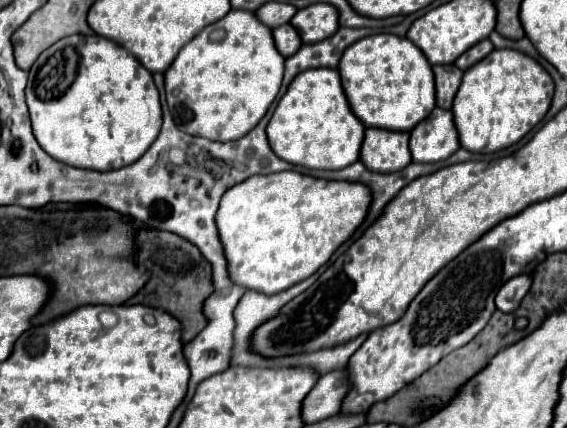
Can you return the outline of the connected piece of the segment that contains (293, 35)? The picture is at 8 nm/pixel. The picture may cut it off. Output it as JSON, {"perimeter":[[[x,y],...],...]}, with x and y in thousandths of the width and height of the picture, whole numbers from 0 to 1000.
{"perimeter":[[[496,58],[489,68],[481,68],[481,86],[485,86],[485,105],[492,114],[492,124],[499,133],[513,133],[517,124],[524,124],[524,114],[534,105],[527,77],[517,68],[517,58]]]}

